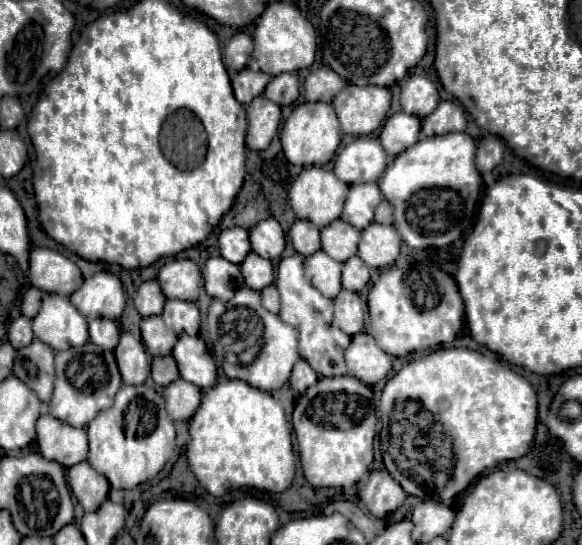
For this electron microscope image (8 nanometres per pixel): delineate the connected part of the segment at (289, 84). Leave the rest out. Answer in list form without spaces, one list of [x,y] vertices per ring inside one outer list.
[[[278,74],[266,86],[264,96],[280,106],[292,104],[298,98],[298,76],[296,74]]]

